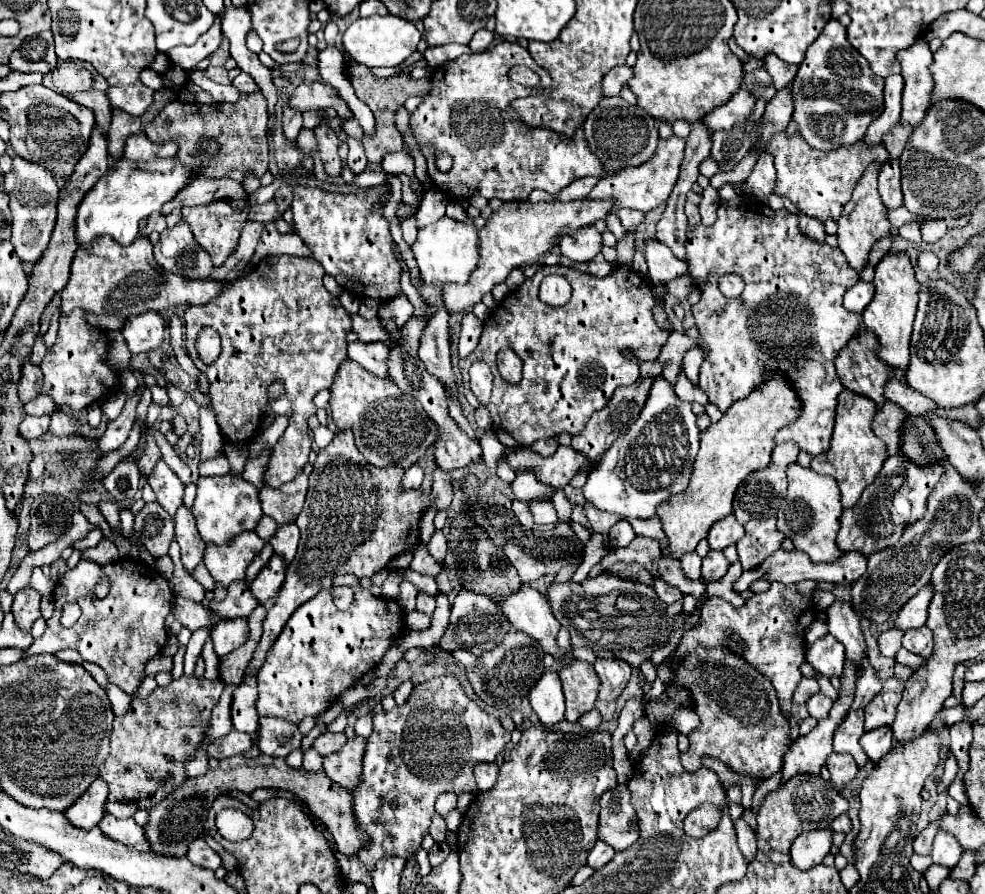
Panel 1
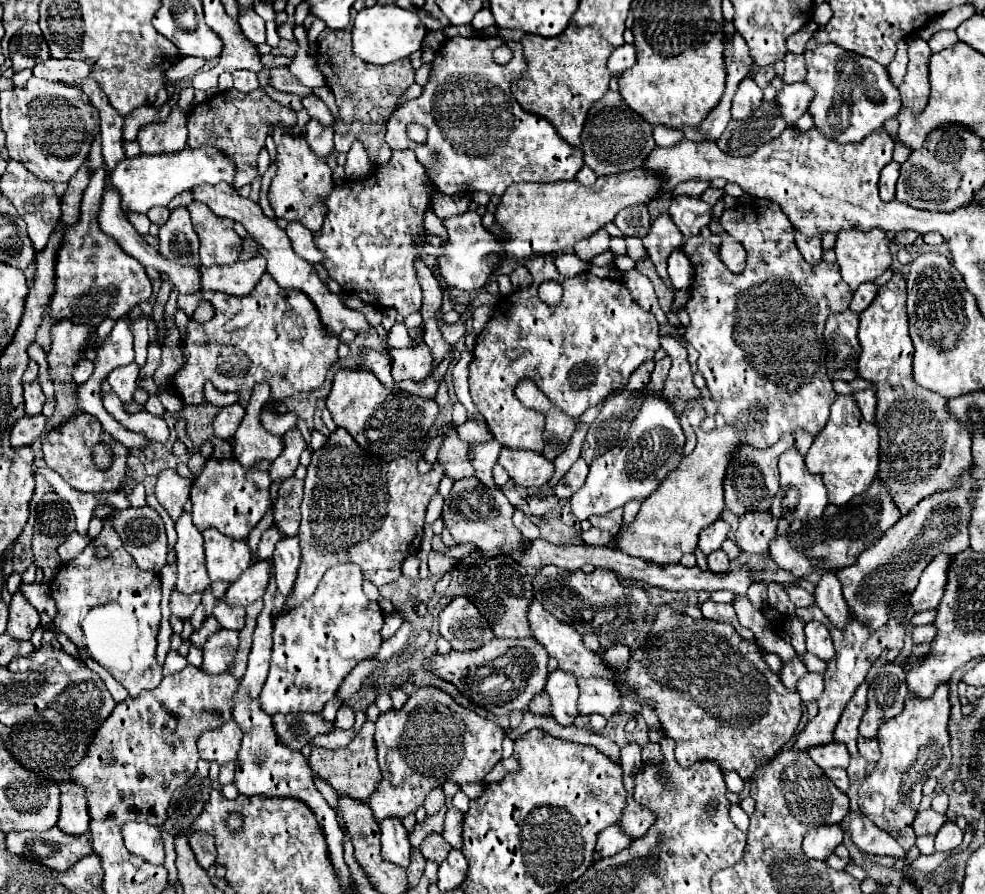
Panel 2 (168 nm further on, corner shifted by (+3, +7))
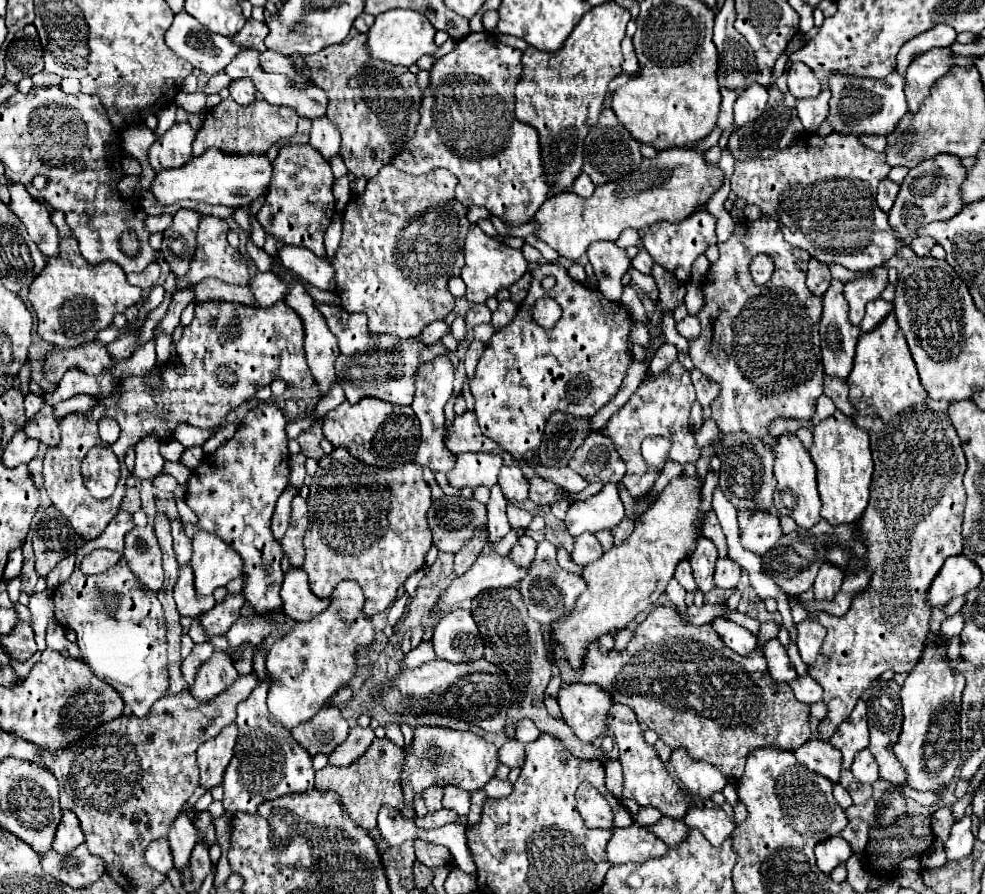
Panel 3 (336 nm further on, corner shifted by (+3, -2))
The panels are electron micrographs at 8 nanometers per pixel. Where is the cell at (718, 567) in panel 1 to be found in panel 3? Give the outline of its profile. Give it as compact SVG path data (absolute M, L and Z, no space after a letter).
M717 559L717 567L715 567L715 585L721 589L735 589L737 581L739 581L739 573L741 567L731 561L731 559Z

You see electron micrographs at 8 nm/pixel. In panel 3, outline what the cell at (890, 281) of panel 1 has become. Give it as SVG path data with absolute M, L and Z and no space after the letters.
M893 311L887 315L887 321L879 325L879 329L859 335L855 365L847 385L851 389L851 403L857 409L853 421L857 427L863 427L869 433L875 461L871 499L859 521L863 541L869 545L869 549L863 559L853 559L849 563L847 573L869 567L873 577L869 587L853 599L849 611L843 617L829 617L827 613L807 615L813 621L821 621L821 625L827 629L821 655L817 657L815 665L809 665L809 675L823 687L823 703L827 705L827 717L821 719L817 727L817 739L823 741L831 739L833 731L853 711L857 699L877 675L881 675L885 669L893 669L895 673L911 671L919 661L931 615L931 609L925 605L925 593L943 561L961 553L961 521L967 499L963 489L963 473L967 463L961 441L955 427L951 425L949 415L945 415L945 407L929 399L927 391L921 387L915 361L907 349L903 331L895 321Z

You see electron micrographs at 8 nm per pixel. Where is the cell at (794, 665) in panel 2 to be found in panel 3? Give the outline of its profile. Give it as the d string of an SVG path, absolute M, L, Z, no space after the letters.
M771 639L765 641L759 649L763 649L763 657L767 659L767 667L771 677L777 683L789 683L797 677L797 671L793 667L793 663L787 657L787 651L783 649L783 645L779 643L779 639Z

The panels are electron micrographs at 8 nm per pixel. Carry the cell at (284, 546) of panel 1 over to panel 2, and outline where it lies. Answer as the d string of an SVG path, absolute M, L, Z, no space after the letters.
M285 536L273 554L273 564L275 564L275 578L277 578L277 588L283 596L289 596L293 590L293 584L297 580L297 568L301 562L301 548L299 540Z

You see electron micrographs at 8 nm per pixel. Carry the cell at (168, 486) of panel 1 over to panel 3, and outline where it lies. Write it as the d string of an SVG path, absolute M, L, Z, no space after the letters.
M171 521L171 535L173 535L173 549L177 555L177 561L179 565L183 565L191 559L191 539L183 533L181 521Z

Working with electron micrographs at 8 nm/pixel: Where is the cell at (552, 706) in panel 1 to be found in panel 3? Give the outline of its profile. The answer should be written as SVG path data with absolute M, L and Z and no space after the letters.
M573 683L561 687L557 701L565 723L581 741L591 743L593 739L605 737L609 733L605 725L605 713L611 705L611 695L597 685Z

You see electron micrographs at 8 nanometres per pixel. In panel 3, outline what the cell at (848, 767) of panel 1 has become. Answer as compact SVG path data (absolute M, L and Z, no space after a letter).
M811 739L795 751L795 757L811 771L827 777L829 781L839 781L841 771L841 753L827 741Z

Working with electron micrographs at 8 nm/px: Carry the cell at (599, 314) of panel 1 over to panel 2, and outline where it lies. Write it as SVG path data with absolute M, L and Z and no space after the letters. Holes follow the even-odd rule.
M535 256L535 258L527 260L525 266L527 266L527 270L533 274L533 284L531 284L529 288L515 290L515 292L511 292L509 296L501 296L499 302L495 304L495 314L493 314L493 318L489 320L489 324L483 328L483 332L481 332L481 334L477 336L477 340L475 340L473 362L471 362L471 366L469 366L469 368L471 368L471 372L469 372L469 384L471 384L471 400L475 402L475 406L479 408L479 412L483 414L483 418L485 418L489 430L493 432L495 440L497 440L501 446L541 452L541 450L543 450L543 414L541 414L541 412L535 412L535 410L531 410L531 408L525 408L525 406L517 400L517 396L515 396L515 386L517 386L523 378L533 380L533 382L537 384L537 388L539 388L557 408L561 408L563 412L567 412L571 418L577 420L587 408L599 404L599 402L601 402L603 398L607 398L613 390L625 388L629 376L639 368L639 364L643 364L643 362L647 362L647 360L653 358L655 350L659 348L659 324L657 324L657 320L655 320L655 316L653 316L651 312L643 310L643 308L631 298L631 294L629 294L629 290L627 290L627 286L625 286L623 282L609 280L609 278L601 280L601 278L593 276L591 272L583 272L583 274L579 274L579 276L573 276L573 278L565 278L565 280L563 280L563 278L557 274L557 268L555 268L555 264L553 264L553 256ZM545 280L555 280L555 282L559 282L559 284L563 286L563 290L565 290L561 302L555 304L555 306L549 306L549 304L545 304L545 302L539 300L537 288L539 288L539 284L543 284Z

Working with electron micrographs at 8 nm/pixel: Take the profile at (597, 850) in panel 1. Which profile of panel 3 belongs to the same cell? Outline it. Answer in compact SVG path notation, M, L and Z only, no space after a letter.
M635 823L631 827L615 829L607 843L607 861L611 865L643 863L651 857L661 857L663 853L667 853L667 845Z

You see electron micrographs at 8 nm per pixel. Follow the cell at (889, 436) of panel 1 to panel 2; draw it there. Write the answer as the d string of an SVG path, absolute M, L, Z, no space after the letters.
M861 390L861 392L855 392L851 396L853 396L855 404L859 406L863 418L867 422L875 422L873 420L873 414L875 414L875 392L873 390Z

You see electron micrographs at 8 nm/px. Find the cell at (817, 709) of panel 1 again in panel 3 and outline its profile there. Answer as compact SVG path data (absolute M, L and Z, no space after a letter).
M807 675L807 677L797 677L797 679L791 681L789 685L791 685L795 697L797 697L801 703L811 705L811 703L821 701L821 685L819 685L815 679L811 679L809 675Z

